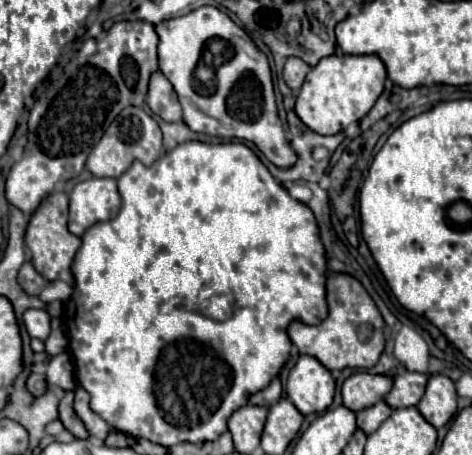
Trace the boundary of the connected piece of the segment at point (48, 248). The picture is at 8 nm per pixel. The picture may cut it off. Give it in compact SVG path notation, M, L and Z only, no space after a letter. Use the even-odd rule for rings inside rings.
M54 191L34 211L34 215L26 227L24 243L30 251L32 265L36 267L36 271L42 277L46 277L48 281L54 281L60 277L60 281L72 285L74 279L70 273L70 265L72 265L72 259L80 247L80 237L68 233L66 223L68 223L68 195L64 191Z

